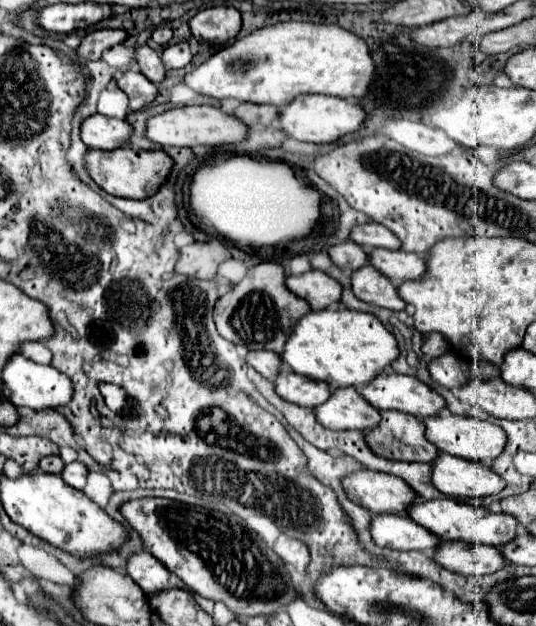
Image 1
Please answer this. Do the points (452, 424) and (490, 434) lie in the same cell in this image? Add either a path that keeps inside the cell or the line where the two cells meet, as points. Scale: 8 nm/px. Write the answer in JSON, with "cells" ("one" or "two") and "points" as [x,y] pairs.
{"cells":"one","points":[[473,425]]}

